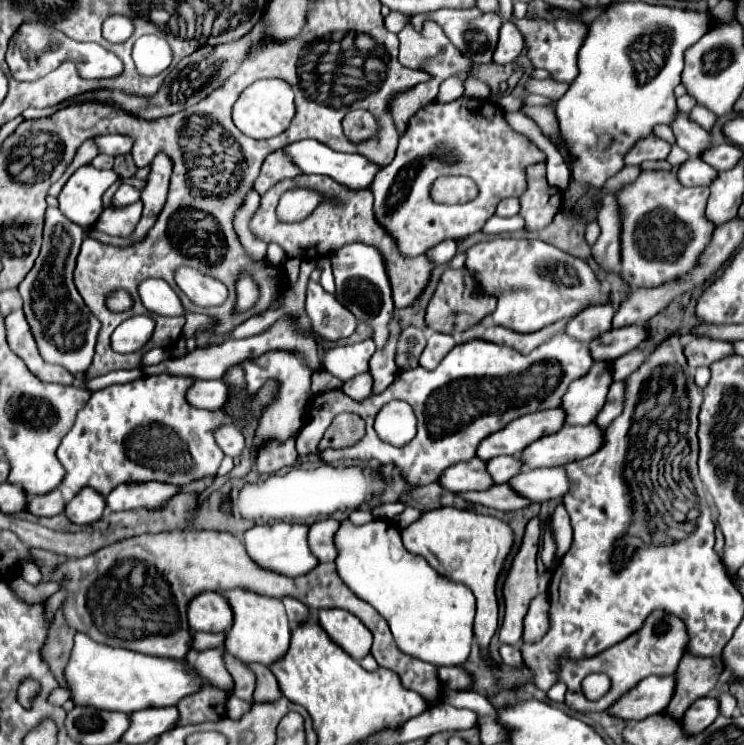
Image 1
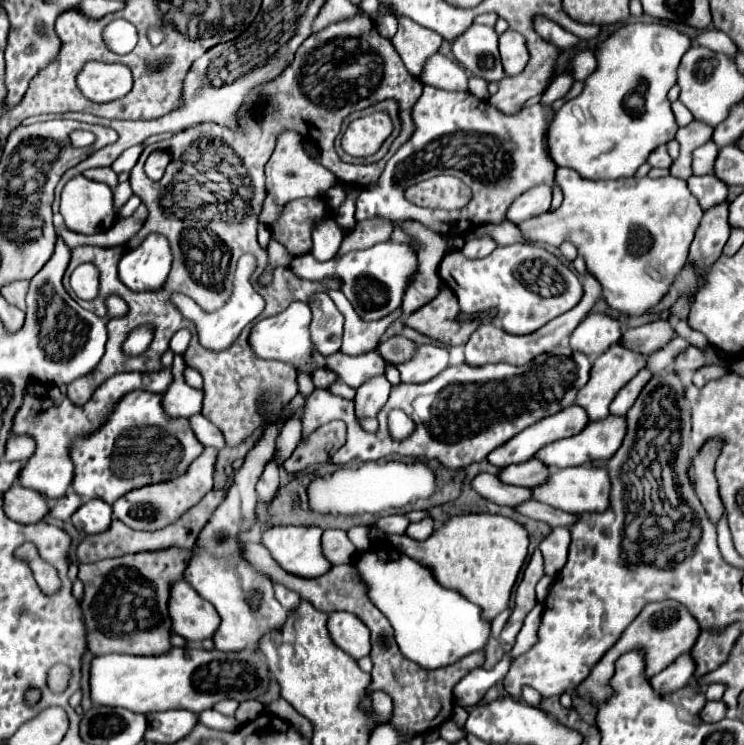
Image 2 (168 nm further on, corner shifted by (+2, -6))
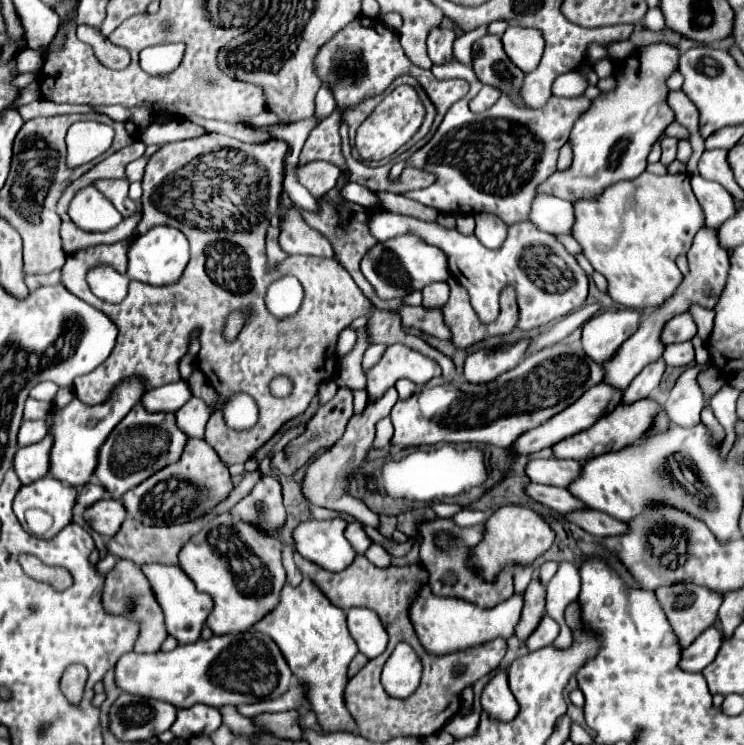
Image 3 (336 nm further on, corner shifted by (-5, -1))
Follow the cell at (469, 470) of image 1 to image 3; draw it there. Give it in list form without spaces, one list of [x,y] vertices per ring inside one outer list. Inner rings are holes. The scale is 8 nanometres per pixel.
[[[530,483],[526,487],[526,493],[532,499],[536,499],[538,503],[542,503],[562,515],[578,511],[578,509],[586,509],[586,505],[580,499],[576,499],[568,489],[562,489],[562,487],[548,487],[548,485]]]

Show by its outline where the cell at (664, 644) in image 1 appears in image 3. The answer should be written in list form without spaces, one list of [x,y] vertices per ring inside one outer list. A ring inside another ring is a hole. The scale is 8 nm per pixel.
[[[674,583],[668,587],[658,587],[656,597],[658,597],[662,609],[666,611],[668,619],[672,623],[672,629],[682,647],[688,647],[698,637],[698,633],[708,629],[718,619],[718,609],[722,605],[720,593],[710,591],[702,585],[694,585],[694,583]]]

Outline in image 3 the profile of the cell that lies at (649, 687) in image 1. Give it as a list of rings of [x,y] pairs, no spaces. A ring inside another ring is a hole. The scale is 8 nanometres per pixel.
[[[710,625],[710,629],[702,631],[696,637],[696,641],[682,651],[680,667],[684,671],[690,671],[690,673],[702,671],[706,665],[710,665],[716,659],[718,651],[722,647],[722,641],[724,641],[724,637],[722,637],[720,627],[718,625]]]

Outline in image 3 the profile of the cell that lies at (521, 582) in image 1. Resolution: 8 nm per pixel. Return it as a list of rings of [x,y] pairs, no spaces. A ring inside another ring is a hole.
[[[538,577],[532,579],[532,583],[528,585],[526,593],[524,593],[524,609],[522,609],[522,619],[520,625],[516,627],[516,637],[526,641],[532,631],[538,627],[538,623],[542,621],[542,617],[546,615],[546,589],[540,583]]]

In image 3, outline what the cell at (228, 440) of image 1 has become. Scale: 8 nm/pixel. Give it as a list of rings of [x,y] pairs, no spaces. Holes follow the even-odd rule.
[[[192,397],[174,413],[174,417],[176,417],[178,429],[184,431],[188,437],[202,437],[204,425],[208,423],[208,417],[210,417],[210,409],[202,399]]]

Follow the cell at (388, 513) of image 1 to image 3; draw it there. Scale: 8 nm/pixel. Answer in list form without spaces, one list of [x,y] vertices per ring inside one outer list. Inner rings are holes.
[[[434,503],[432,509],[434,509],[434,513],[438,517],[454,517],[458,511],[462,511],[462,505],[456,505],[456,503]]]

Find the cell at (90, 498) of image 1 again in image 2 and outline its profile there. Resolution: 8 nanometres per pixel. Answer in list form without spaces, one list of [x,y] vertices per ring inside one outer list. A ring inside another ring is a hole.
[[[87,500],[71,520],[73,526],[83,534],[105,532],[105,528],[111,524],[111,506],[101,500]]]

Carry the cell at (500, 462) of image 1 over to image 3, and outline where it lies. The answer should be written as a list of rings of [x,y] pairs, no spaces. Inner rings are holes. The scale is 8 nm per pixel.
[[[556,457],[550,459],[532,459],[526,465],[526,475],[534,483],[568,487],[576,477],[580,477],[582,461],[562,461]]]

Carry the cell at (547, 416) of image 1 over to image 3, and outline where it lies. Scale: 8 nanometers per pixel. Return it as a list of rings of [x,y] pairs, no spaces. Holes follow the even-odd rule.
[[[600,383],[600,385],[592,387],[592,389],[588,389],[588,393],[584,393],[584,397],[580,397],[580,401],[576,401],[576,405],[572,405],[572,409],[564,409],[564,411],[560,412],[560,417],[554,417],[552,421],[546,421],[544,425],[536,427],[536,429],[532,429],[528,433],[524,433],[524,437],[518,437],[512,447],[514,447],[514,451],[518,455],[530,455],[530,453],[536,453],[536,451],[540,451],[544,447],[552,447],[558,441],[562,441],[566,437],[572,437],[572,435],[576,435],[576,433],[592,427],[600,417],[612,413],[612,409],[616,405],[620,405],[622,395],[624,395],[624,391],[614,389],[608,383]]]

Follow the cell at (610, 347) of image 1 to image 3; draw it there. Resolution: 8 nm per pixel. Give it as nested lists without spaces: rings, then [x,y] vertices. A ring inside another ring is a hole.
[[[682,313],[676,319],[672,319],[662,333],[662,341],[668,343],[682,343],[682,341],[690,341],[696,335],[696,323],[692,319],[690,313]]]

